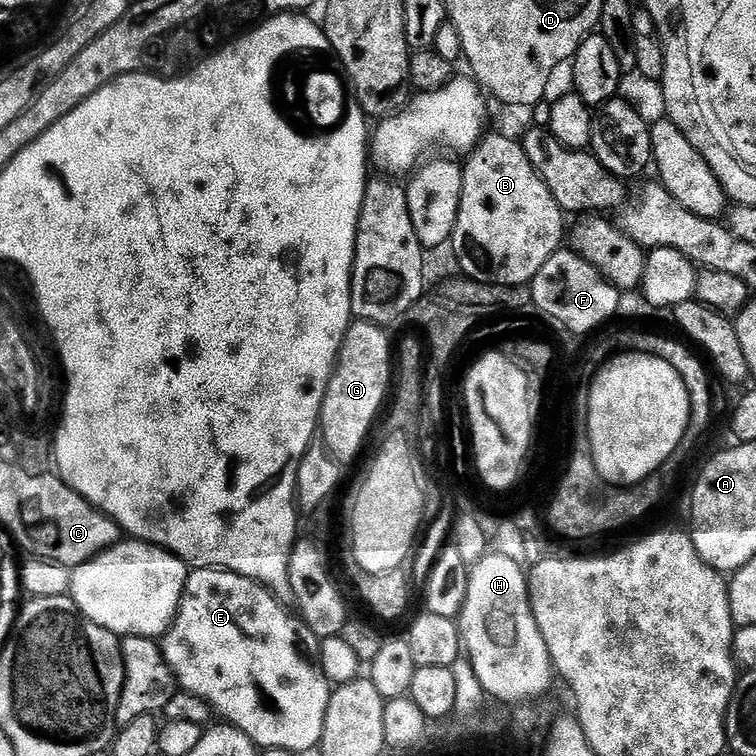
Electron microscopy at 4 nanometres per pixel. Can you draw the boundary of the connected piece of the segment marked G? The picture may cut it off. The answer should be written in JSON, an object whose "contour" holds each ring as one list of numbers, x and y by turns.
{"contour":[[369,320,349,324,348,332,340,343,336,366,328,380,324,405,320,407,318,432,328,455,344,466,363,450,364,439,384,404,384,391,390,388,394,352,388,349,388,336,384,332,387,331,381,325,372,324]]}

